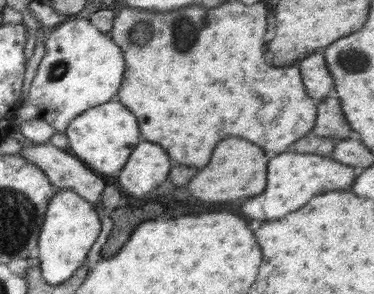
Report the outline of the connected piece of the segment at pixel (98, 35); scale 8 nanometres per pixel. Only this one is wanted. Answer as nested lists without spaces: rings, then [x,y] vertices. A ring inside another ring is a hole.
[[[72,16],[56,25],[45,41],[45,53],[36,69],[27,102],[38,109],[37,117],[52,125],[58,132],[66,132],[68,124],[83,111],[110,102],[117,95],[126,67],[122,50],[108,35],[104,35],[90,20]]]

